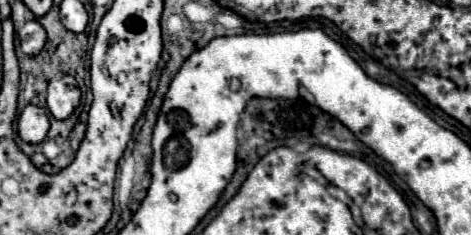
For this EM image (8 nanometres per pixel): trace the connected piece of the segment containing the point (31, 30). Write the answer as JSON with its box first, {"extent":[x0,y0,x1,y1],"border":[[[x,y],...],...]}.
{"extent":[19,20,47,56],"border":[[[37,20],[25,22],[25,26],[19,30],[19,42],[21,42],[21,50],[29,56],[35,56],[41,52],[43,44],[47,40],[47,34],[43,30],[43,26]]]}

